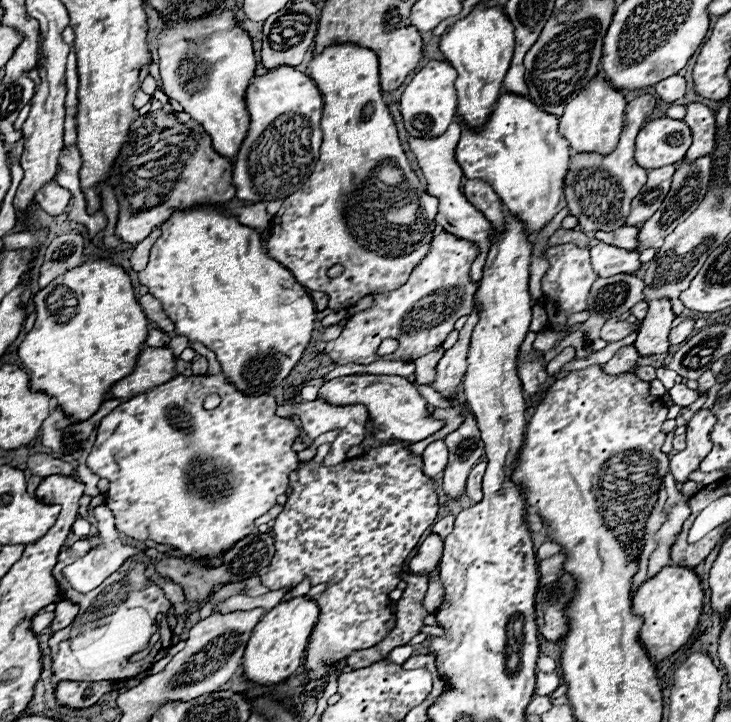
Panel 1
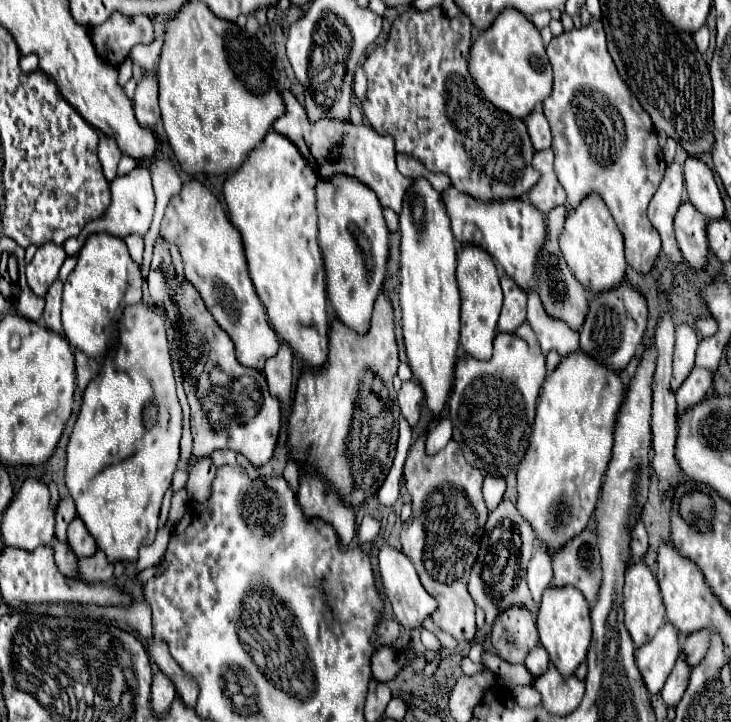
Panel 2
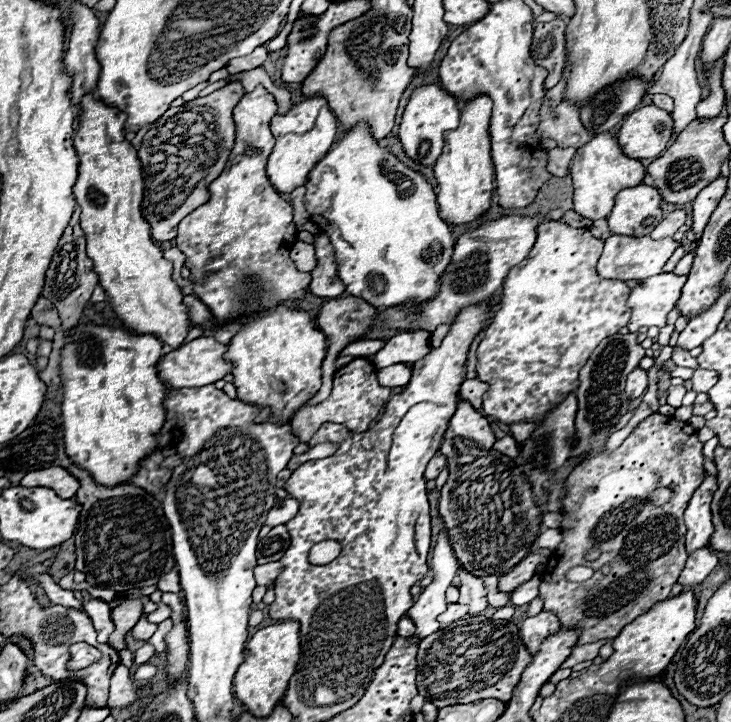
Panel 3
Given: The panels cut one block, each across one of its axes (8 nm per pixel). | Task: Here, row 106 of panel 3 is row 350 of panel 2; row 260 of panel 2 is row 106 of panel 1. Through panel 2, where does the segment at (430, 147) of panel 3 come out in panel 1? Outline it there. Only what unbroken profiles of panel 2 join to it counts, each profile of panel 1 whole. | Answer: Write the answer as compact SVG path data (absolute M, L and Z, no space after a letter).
M430 60L406 86L400 98L400 110L404 118L406 132L412 138L438 138L446 132L456 114L456 70L448 62Z

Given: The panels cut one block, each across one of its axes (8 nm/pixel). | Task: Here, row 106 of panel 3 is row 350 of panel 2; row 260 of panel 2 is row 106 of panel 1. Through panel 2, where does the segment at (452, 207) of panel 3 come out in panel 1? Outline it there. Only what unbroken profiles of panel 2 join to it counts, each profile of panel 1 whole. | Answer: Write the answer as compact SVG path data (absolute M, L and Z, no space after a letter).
M482 4L450 26L440 38L440 52L458 70L456 90L458 90L458 116L468 128L480 128L488 122L494 104L500 96L504 74L508 72L512 60L514 30L508 18L504 18L502 6L484 8Z

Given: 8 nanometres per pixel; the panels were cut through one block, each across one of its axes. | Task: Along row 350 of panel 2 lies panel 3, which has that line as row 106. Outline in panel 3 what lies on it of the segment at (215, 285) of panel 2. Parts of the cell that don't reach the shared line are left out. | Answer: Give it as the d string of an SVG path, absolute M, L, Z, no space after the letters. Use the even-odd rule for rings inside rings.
M262 86L244 94L234 108L236 144L224 172L208 186L210 200L178 224L176 242L186 254L184 266L192 272L190 280L194 282L194 292L212 310L220 326L276 308L286 300L302 300L308 292L310 274L296 270L288 250L296 240L292 206L280 198L266 176L266 160L274 146L270 120L276 110L274 98ZM214 258L228 260L228 264L206 264ZM202 266L226 268L222 268L224 272L210 272L212 276L204 278Z

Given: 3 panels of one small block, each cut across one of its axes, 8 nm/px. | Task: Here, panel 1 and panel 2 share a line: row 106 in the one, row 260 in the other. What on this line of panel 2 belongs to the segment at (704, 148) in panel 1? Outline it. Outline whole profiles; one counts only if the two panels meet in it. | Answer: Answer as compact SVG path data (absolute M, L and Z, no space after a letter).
M684 202L674 218L676 240L682 250L682 256L694 270L704 270L708 264L708 238L706 238L708 220L692 208L692 204Z

